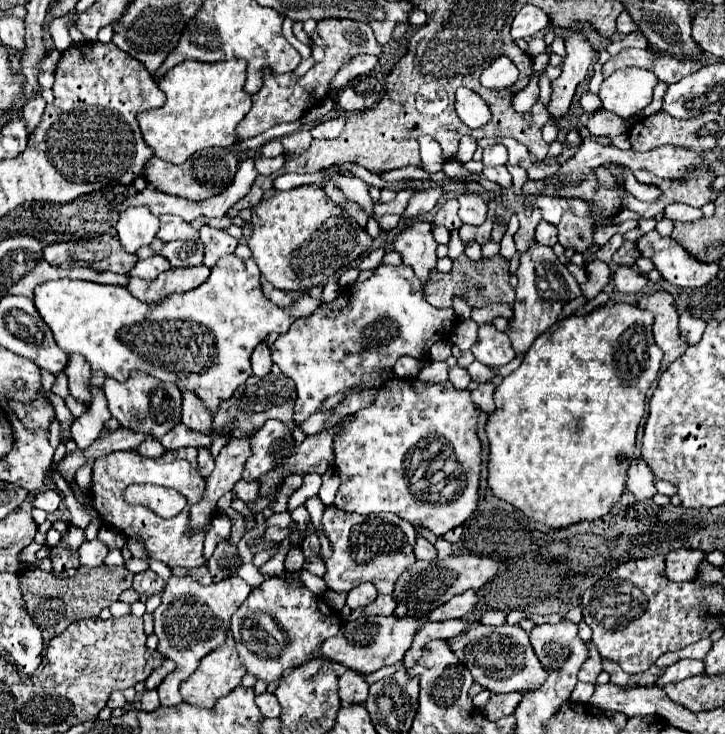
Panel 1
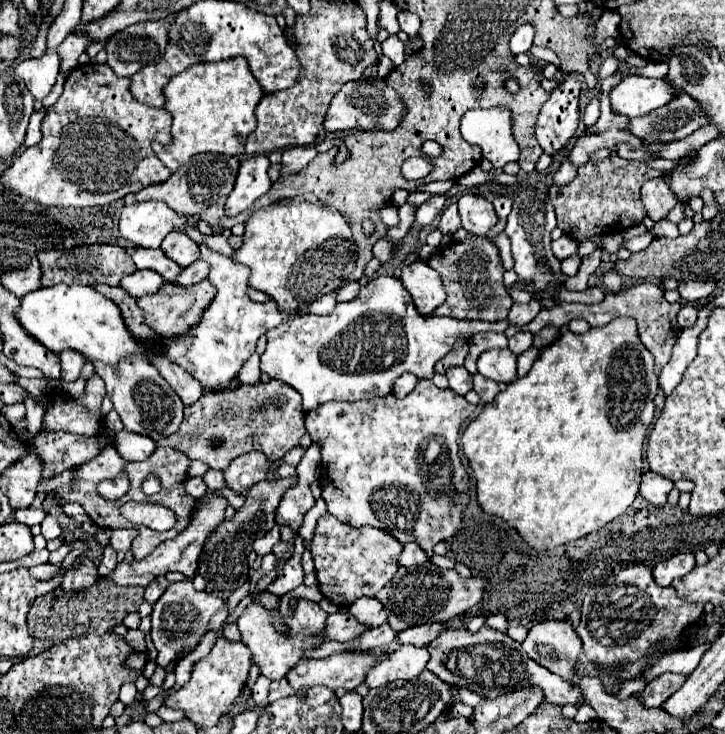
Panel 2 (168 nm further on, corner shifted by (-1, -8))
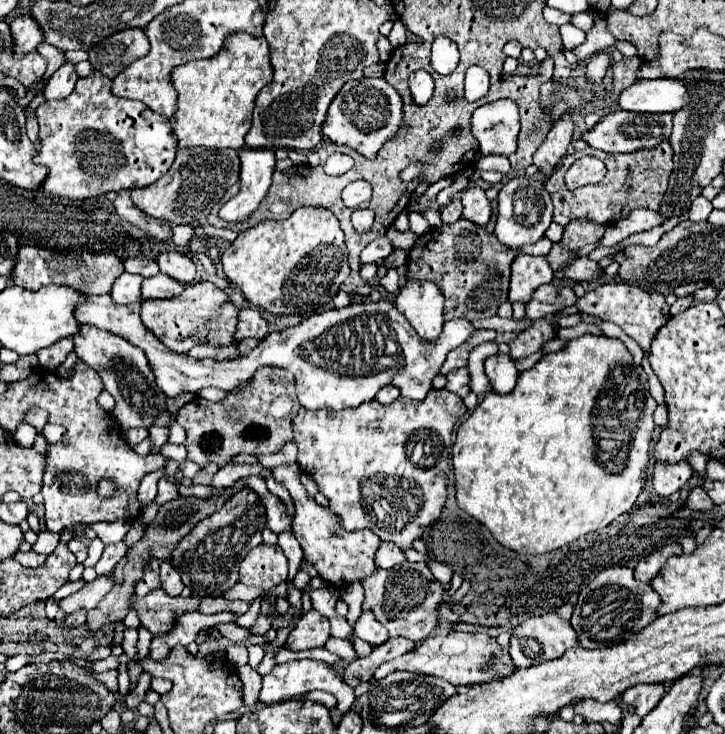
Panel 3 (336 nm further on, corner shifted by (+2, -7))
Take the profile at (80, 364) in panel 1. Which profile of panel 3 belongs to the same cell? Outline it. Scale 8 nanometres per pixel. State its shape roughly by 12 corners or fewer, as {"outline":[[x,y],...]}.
{"outline":[[73,339],[37,351],[39,365],[55,371],[73,351]]}

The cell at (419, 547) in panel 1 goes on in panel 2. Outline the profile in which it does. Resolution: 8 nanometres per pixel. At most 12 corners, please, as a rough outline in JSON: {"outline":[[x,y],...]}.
{"outline":[[414,542],[404,544],[400,566],[420,566],[426,554]]}

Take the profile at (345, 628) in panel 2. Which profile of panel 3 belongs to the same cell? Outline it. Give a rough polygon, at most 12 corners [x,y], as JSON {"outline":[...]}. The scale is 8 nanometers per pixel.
{"outline":[[319,611],[303,613],[287,637],[287,649],[323,647],[329,619]]}

